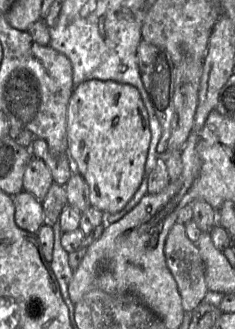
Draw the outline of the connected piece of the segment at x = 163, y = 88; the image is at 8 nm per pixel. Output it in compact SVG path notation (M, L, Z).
M144 40L137 47L137 60L143 86L161 126L161 137L156 148L161 157L168 149L171 135L175 65L166 50Z

